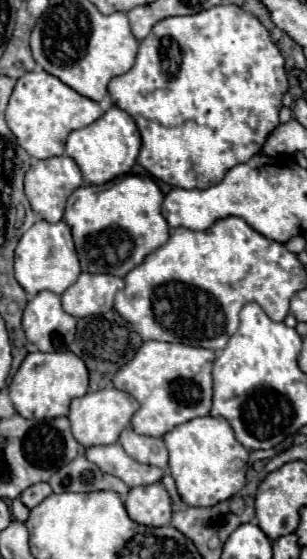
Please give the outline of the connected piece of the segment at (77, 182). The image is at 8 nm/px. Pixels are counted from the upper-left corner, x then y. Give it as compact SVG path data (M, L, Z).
M60 155L60 157L50 157L50 159L44 159L44 161L38 161L36 165L30 167L30 171L26 173L26 179L24 179L26 197L28 197L34 213L38 213L48 223L56 223L56 221L62 219L68 195L74 189L78 189L80 185L82 185L80 169L74 163L74 159L70 159L68 155Z

